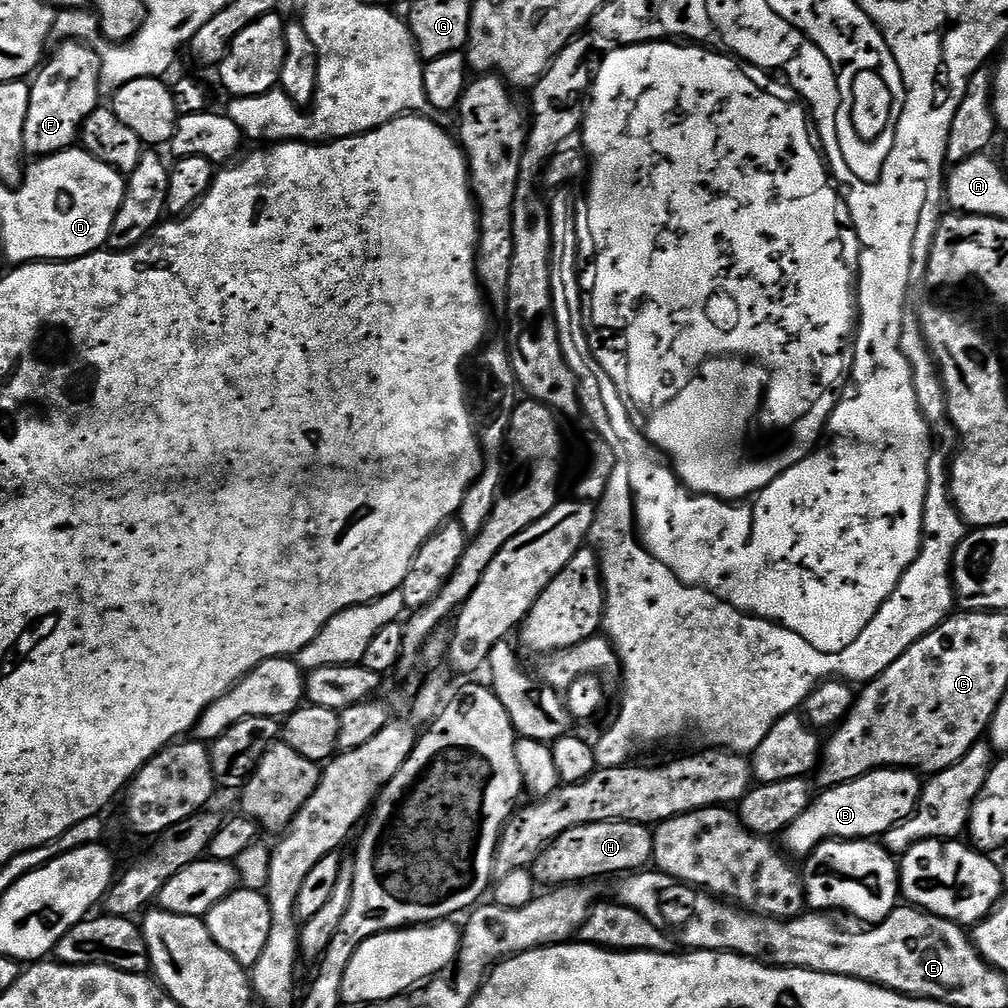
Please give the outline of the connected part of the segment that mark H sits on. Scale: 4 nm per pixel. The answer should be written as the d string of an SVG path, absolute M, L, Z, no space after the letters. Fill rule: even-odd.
M594 822L568 830L536 859L530 871L537 881L544 886L563 886L592 882L599 876L631 874L647 869L652 864L653 829L638 822ZM620 872L620 873L619 873Z

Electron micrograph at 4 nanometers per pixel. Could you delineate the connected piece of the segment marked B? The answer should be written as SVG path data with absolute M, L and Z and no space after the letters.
M879 768L862 778L825 788L813 799L808 809L782 833L782 841L784 840L785 844L783 847L793 857L808 858L819 844L830 840L870 840L887 837L890 829L897 828L916 813L921 791L921 777L907 768Z

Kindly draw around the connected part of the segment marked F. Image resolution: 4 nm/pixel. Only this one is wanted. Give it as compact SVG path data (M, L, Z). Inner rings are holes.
M68 38L56 53L49 55L43 61L42 67L30 80L30 110L26 110L26 130L22 130L22 142L25 153L29 157L52 156L56 152L64 152L79 141L80 128L94 114L94 110L101 107L100 92L100 54L88 44L79 44L79 39Z

